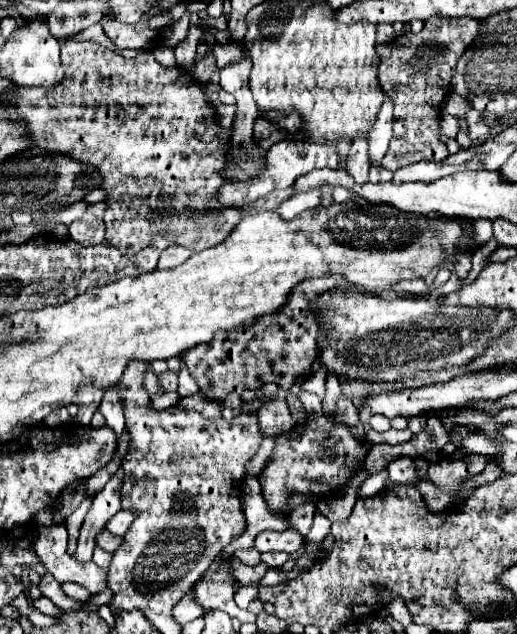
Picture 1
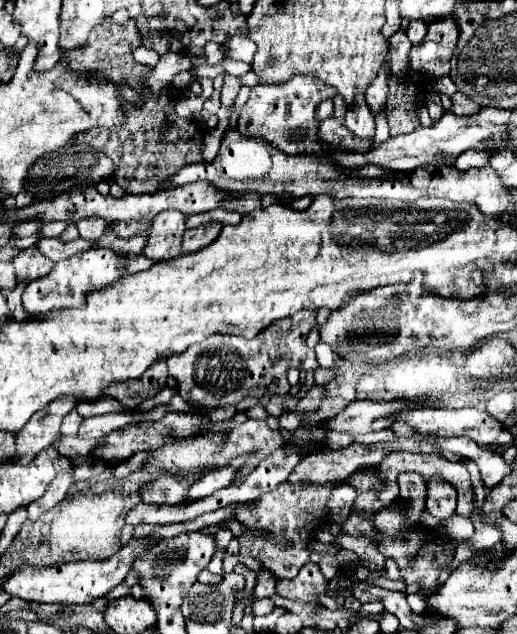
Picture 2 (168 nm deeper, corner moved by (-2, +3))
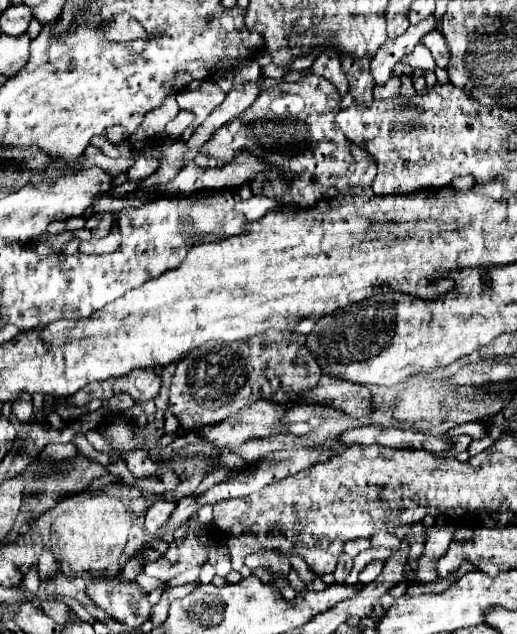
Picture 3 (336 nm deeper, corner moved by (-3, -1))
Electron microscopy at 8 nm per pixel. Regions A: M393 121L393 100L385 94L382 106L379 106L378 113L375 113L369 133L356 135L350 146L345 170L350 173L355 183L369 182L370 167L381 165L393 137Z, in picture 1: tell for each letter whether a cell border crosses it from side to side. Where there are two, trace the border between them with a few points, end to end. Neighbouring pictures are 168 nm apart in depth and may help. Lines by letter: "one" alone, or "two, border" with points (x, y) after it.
A: two, border (367, 134), (368, 157), (371, 165)

